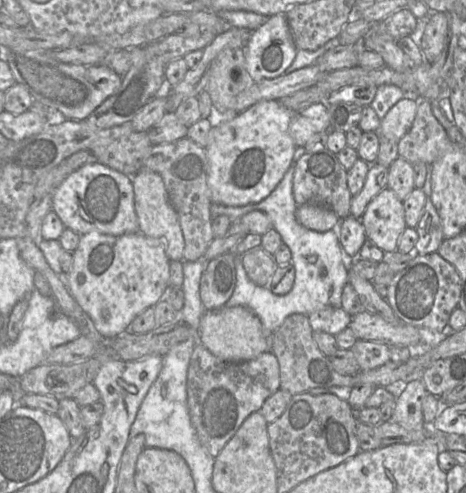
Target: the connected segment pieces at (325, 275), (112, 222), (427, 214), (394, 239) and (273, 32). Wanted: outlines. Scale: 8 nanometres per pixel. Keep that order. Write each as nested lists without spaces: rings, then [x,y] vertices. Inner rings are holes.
[[[304,146],[296,147],[292,162],[275,189],[262,201],[244,206],[225,206],[218,203],[211,205],[211,221],[219,215],[227,215],[232,222],[239,219],[248,212],[259,210],[265,212],[274,228],[281,236],[291,251],[291,262],[295,269],[295,279],[292,289],[285,295],[274,294],[268,286],[255,284],[247,275],[242,257],[236,256],[236,285],[234,291],[226,302],[226,307],[244,306],[254,312],[260,319],[266,336],[281,326],[284,320],[295,313],[310,315],[314,311],[326,309],[327,307],[341,307],[343,288],[348,283],[348,272],[350,259],[340,244],[334,231],[317,232],[302,226],[296,219],[298,207],[293,195],[293,176],[295,166],[299,158],[306,153]],[[309,255],[316,255],[315,263],[308,261]]]
[[[99,162],[80,167],[62,182],[53,194],[52,210],[65,228],[80,236],[93,231],[111,236],[139,231],[132,177]]]
[[[430,198],[426,199],[423,215],[416,230],[418,240],[414,254],[426,255],[437,252],[445,238],[440,217]]]
[[[388,187],[384,188],[368,204],[361,217],[361,223],[364,226],[366,237],[384,253],[396,251],[400,236],[407,227],[403,201]]]
[[[275,14],[252,32],[244,48],[246,69],[253,81],[276,78],[297,53],[285,14]]]

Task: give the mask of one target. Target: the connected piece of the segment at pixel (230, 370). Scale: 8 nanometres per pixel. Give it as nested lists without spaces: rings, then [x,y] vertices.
[[[198,342],[190,358],[186,390],[191,423],[200,443],[216,457],[244,420],[259,411],[265,400],[279,389],[279,363],[270,350],[252,360],[225,362]]]

